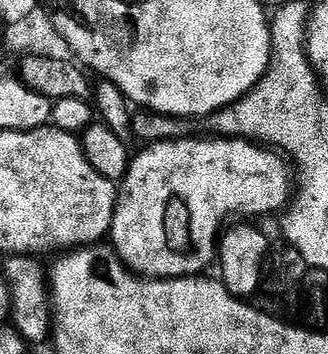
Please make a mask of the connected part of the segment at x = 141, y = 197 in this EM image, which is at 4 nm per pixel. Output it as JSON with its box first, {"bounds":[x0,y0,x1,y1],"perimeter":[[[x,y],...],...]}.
{"bounds":[111,138,291,280],"perimeter":[[[190,138],[159,140],[142,147],[145,149],[143,149],[138,156],[136,154],[130,159],[127,174],[124,180],[120,181],[117,189],[117,205],[115,206],[113,226],[111,229],[111,247],[113,251],[117,253],[117,259],[120,260],[130,272],[142,278],[148,278],[149,280],[179,280],[182,278],[193,278],[198,274],[204,273],[201,271],[203,271],[209,263],[214,263],[219,247],[219,231],[223,226],[221,222],[227,219],[232,212],[238,212],[238,214],[241,215],[238,217],[241,218],[265,216],[268,212],[278,211],[277,213],[280,213],[291,198],[291,168],[276,151],[236,138],[212,138],[213,140],[189,139]]]}

